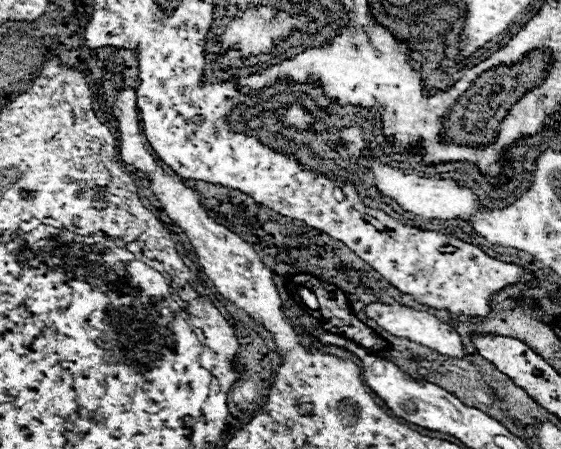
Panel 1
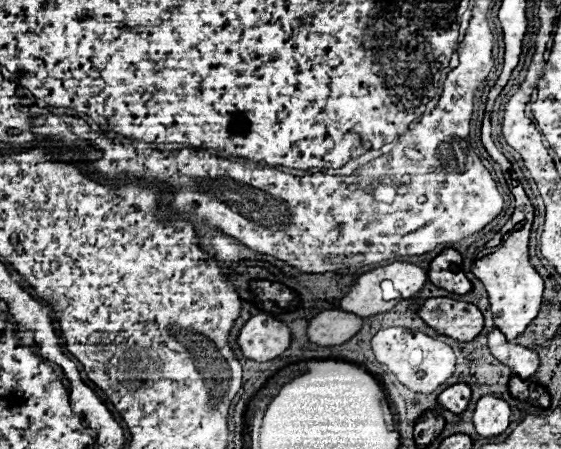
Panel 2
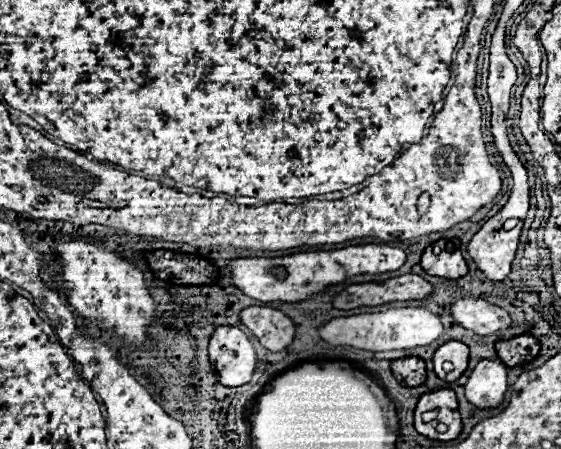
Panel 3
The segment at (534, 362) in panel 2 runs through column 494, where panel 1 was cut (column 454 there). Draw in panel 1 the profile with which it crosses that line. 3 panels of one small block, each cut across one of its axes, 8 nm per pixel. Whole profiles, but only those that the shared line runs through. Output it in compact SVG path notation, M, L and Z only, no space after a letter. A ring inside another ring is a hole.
M374 302L374 304L368 304L366 306L366 316L370 320L374 320L380 328L388 330L392 336L400 336L400 338L408 338L412 342L418 342L422 346L428 346L444 356L452 356L452 358L462 358L464 356L464 346L462 346L462 336L448 324L442 324L440 320L436 320L434 316L426 314L426 312L418 312L418 310L412 310L408 306L402 306L402 304L380 304L380 302Z

